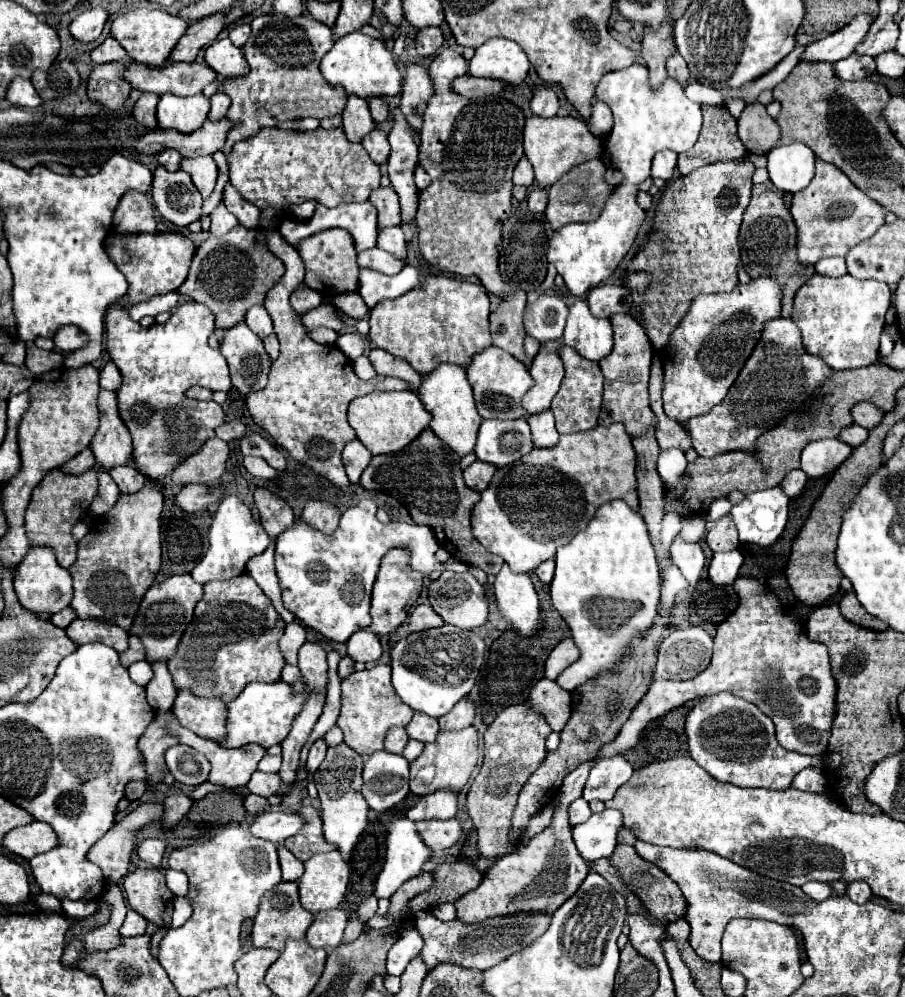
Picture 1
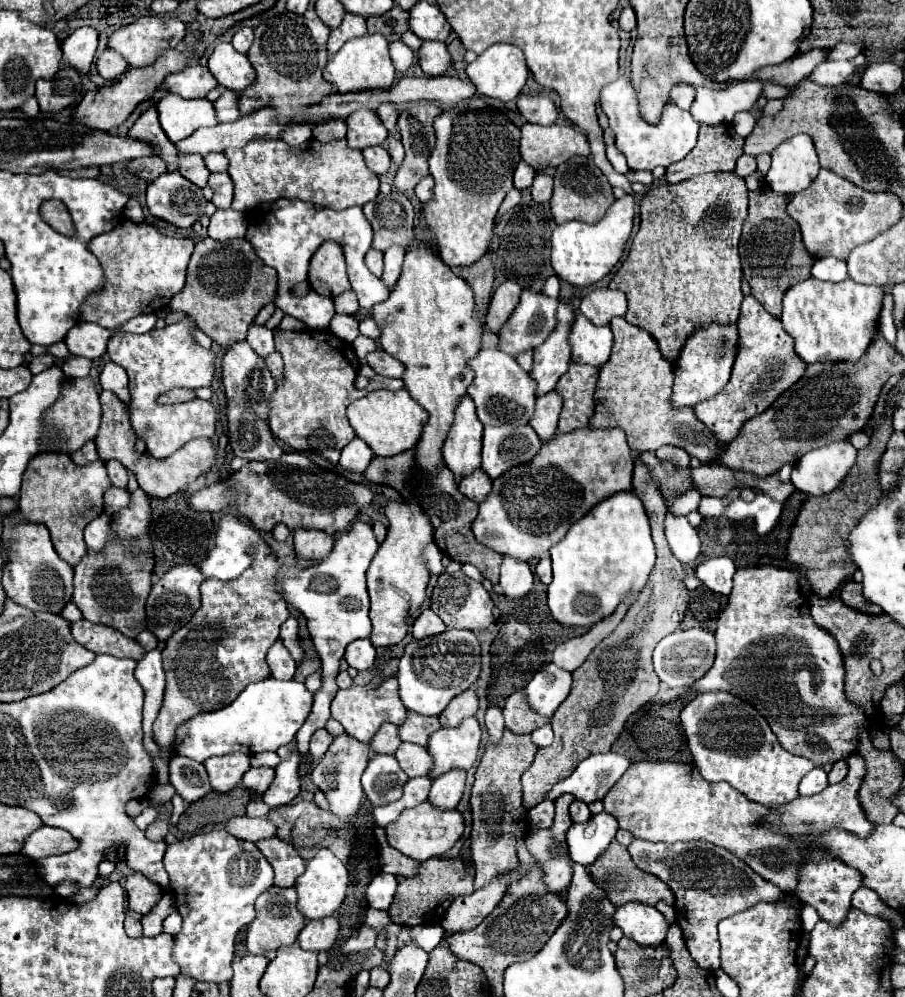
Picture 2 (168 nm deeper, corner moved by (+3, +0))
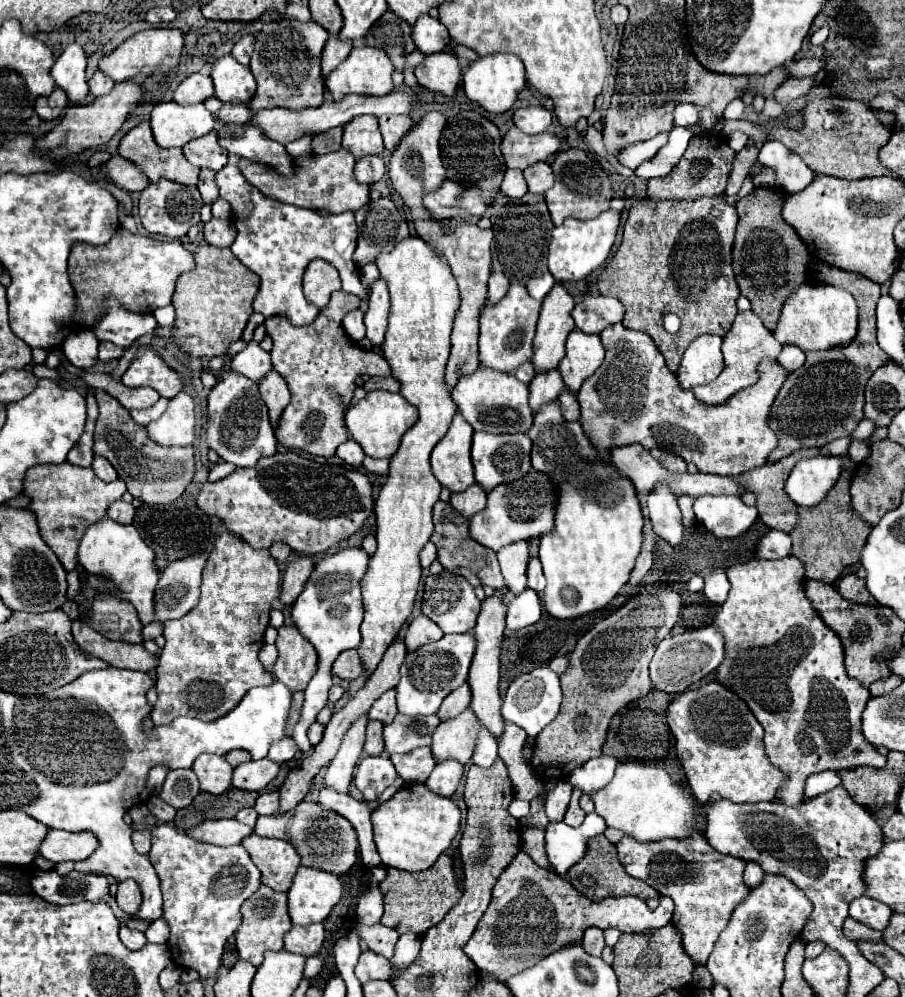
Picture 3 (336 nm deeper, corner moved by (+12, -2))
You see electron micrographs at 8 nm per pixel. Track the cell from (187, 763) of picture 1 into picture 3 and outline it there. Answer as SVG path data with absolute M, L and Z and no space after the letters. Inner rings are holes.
M192 769L170 771L160 789L162 801L172 805L174 809L188 807L198 793L200 793L200 787L198 787L198 779Z

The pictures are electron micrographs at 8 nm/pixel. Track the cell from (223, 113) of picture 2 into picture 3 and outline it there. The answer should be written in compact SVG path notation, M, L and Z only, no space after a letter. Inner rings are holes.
M226 103L218 113L216 117L222 121L222 123L248 123L252 119L252 113L248 109L248 105L232 105L232 103Z

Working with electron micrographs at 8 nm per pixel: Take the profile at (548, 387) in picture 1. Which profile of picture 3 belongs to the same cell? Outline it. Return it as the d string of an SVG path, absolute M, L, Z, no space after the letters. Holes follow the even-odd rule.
M554 283L550 293L542 301L542 311L538 319L536 339L534 339L534 357L532 363L536 371L556 369L564 357L566 337L574 329L570 311L574 309L574 299L564 289L564 285Z

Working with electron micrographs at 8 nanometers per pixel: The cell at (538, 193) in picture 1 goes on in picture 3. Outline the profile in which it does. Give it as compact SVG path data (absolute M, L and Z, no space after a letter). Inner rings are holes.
M540 161L540 163L534 163L532 167L528 167L524 171L524 177L526 177L530 193L546 193L554 185L552 167L546 161Z

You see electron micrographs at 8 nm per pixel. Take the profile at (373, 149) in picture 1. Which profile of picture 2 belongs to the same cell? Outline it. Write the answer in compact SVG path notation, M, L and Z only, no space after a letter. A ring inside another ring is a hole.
M375 145L375 147L369 147L369 149L363 149L363 157L365 157L367 167L369 167L373 173L377 173L377 175L387 173L389 163L391 163L391 157L389 157L389 153L387 153L385 147Z

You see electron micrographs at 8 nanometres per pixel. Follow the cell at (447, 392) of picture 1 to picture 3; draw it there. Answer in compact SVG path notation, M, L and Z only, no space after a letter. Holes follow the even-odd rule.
M456 413L446 437L432 451L432 473L440 481L440 485L450 489L452 493L466 491L472 483L476 483L474 467L470 461L472 433L472 427L468 427L462 415Z

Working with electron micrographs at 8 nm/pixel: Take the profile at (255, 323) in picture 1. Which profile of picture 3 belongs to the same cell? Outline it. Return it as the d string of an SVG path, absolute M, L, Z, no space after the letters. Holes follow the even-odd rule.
M250 341L248 347L230 361L230 369L258 383L264 375L268 375L268 371L272 371L270 353L266 353L256 341Z

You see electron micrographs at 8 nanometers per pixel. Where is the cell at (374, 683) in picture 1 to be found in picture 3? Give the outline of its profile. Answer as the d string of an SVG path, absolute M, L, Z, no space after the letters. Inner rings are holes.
M390 689L380 699L374 701L374 705L368 711L368 717L370 719L378 719L378 721L388 725L388 723L392 723L396 713L398 713L398 709L396 709L396 691Z

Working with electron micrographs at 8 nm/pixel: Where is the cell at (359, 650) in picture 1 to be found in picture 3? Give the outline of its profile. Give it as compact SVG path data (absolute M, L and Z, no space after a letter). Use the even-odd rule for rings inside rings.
M356 649L344 651L336 661L334 661L334 675L346 681L354 681L356 677L362 675L362 663L358 657Z

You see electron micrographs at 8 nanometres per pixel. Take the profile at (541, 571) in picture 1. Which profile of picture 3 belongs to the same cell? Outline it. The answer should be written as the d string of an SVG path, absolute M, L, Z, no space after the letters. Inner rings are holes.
M532 557L528 563L528 587L534 589L536 593L544 591L544 575L542 575L542 565L538 557Z

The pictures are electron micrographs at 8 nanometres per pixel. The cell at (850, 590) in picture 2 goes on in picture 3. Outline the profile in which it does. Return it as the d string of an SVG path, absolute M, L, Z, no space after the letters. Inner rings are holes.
M856 573L844 575L838 581L838 591L844 599L848 599L852 603L876 603L876 599L872 599L872 595L868 593L864 579L860 579Z

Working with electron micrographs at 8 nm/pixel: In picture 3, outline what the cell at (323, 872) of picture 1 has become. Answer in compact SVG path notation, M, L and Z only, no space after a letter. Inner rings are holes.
M298 867L288 891L288 911L294 925L312 925L328 917L342 897L340 879L334 873Z

